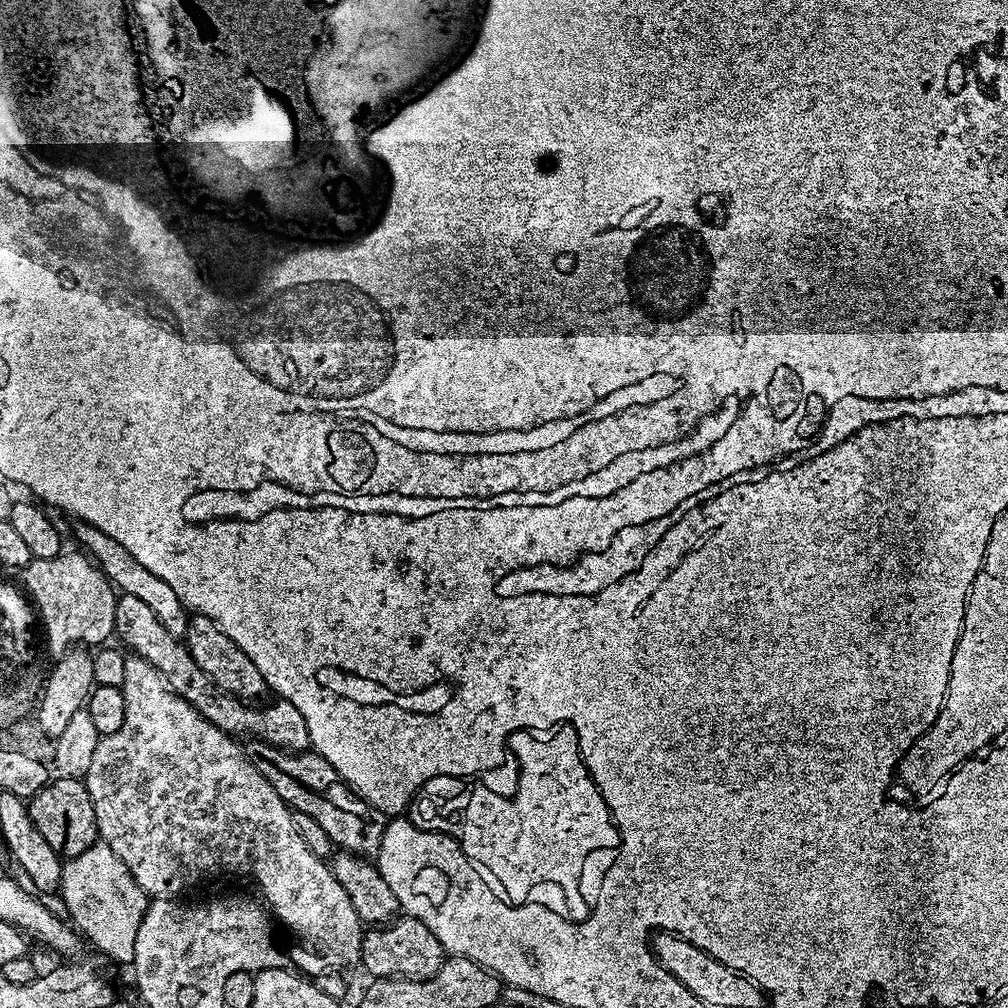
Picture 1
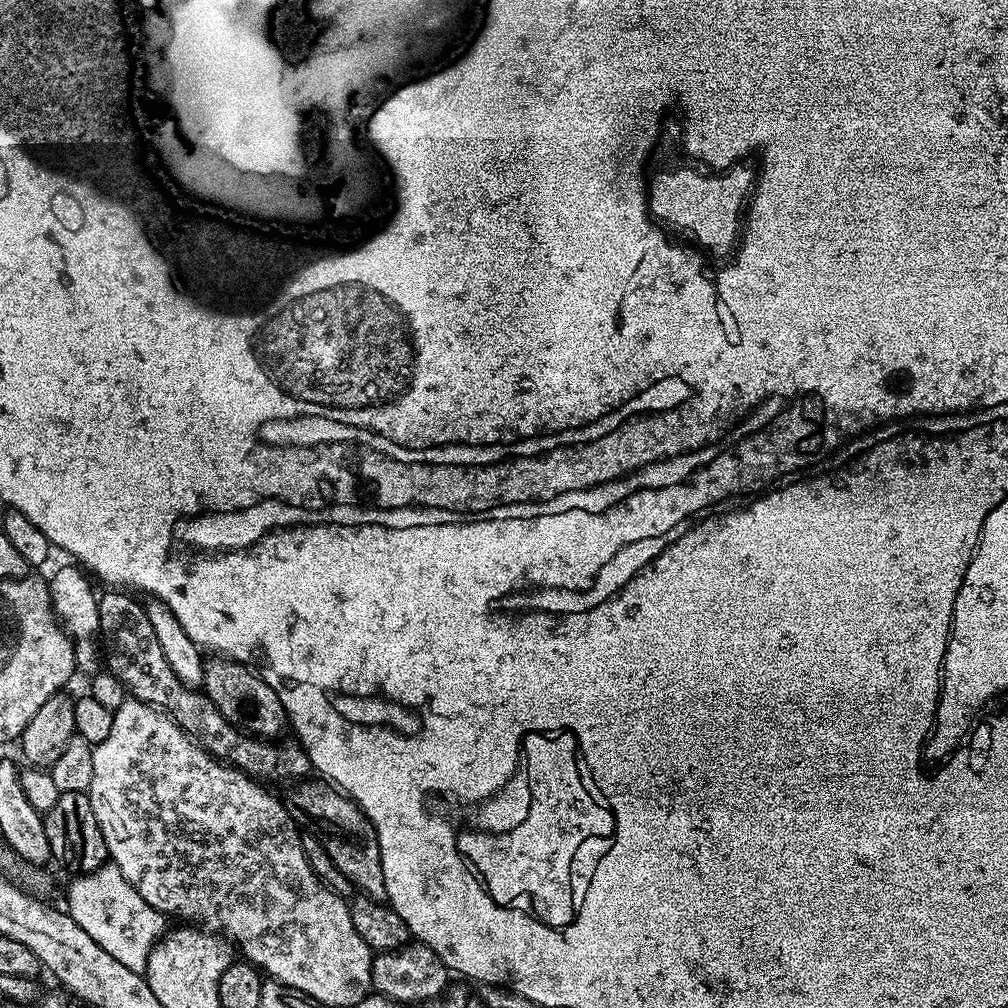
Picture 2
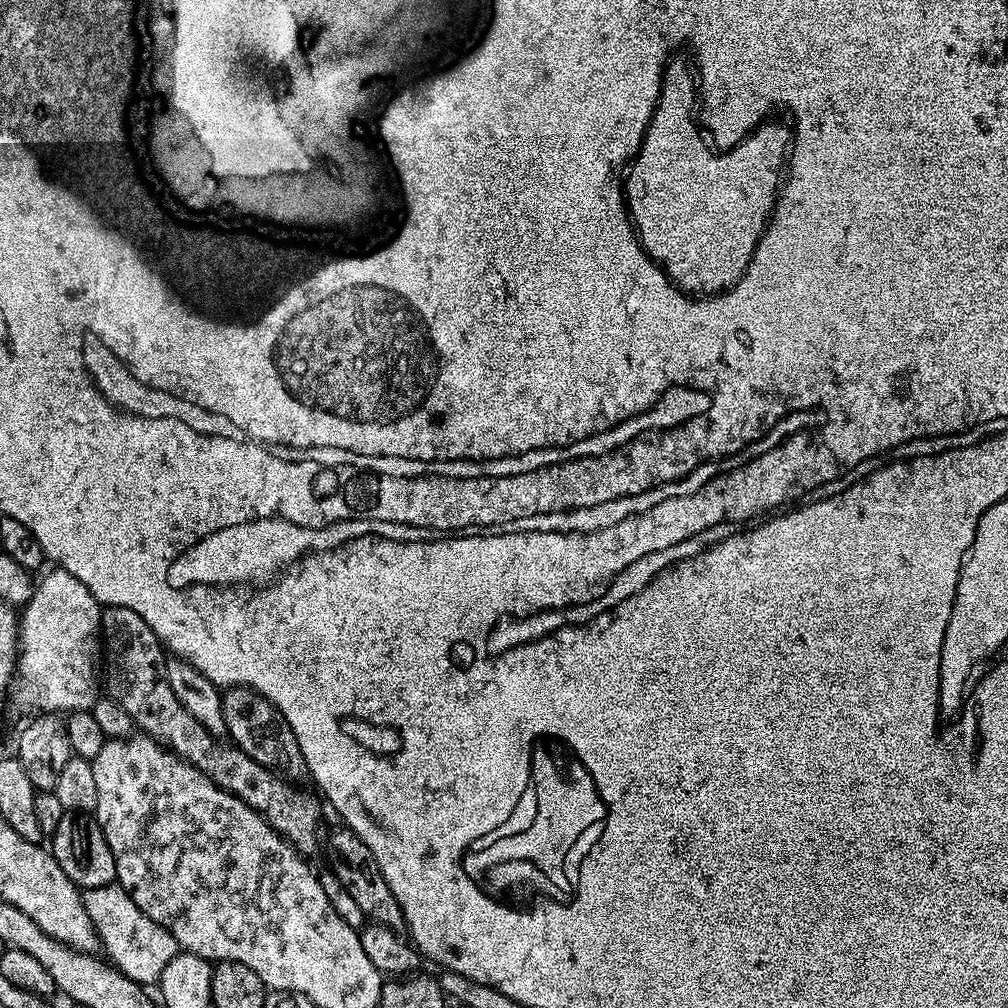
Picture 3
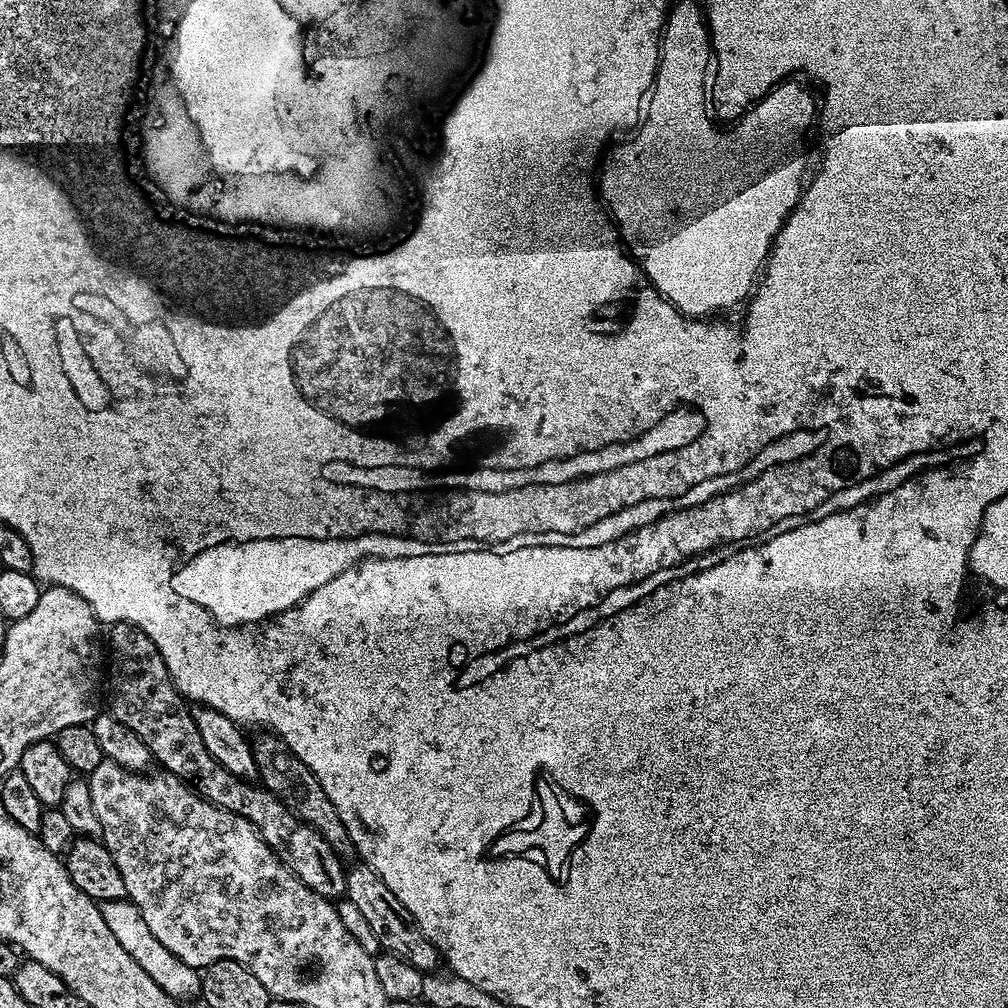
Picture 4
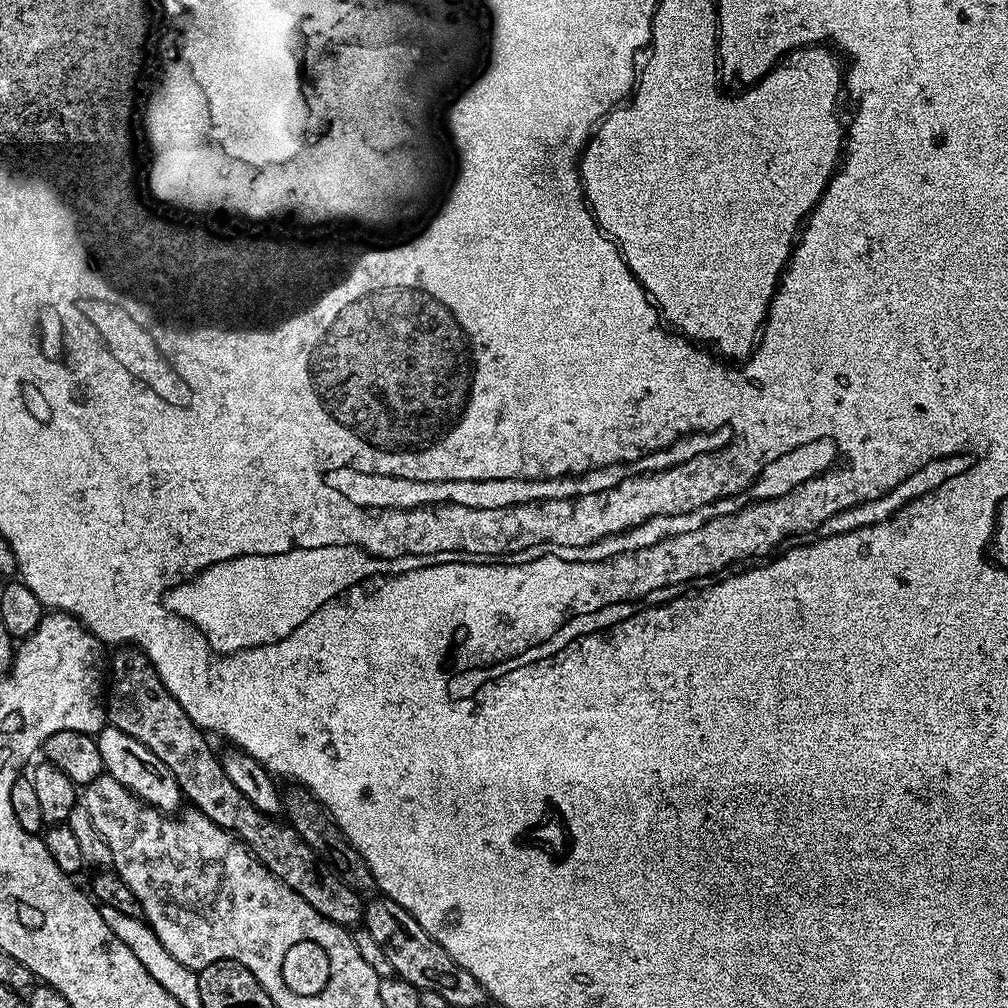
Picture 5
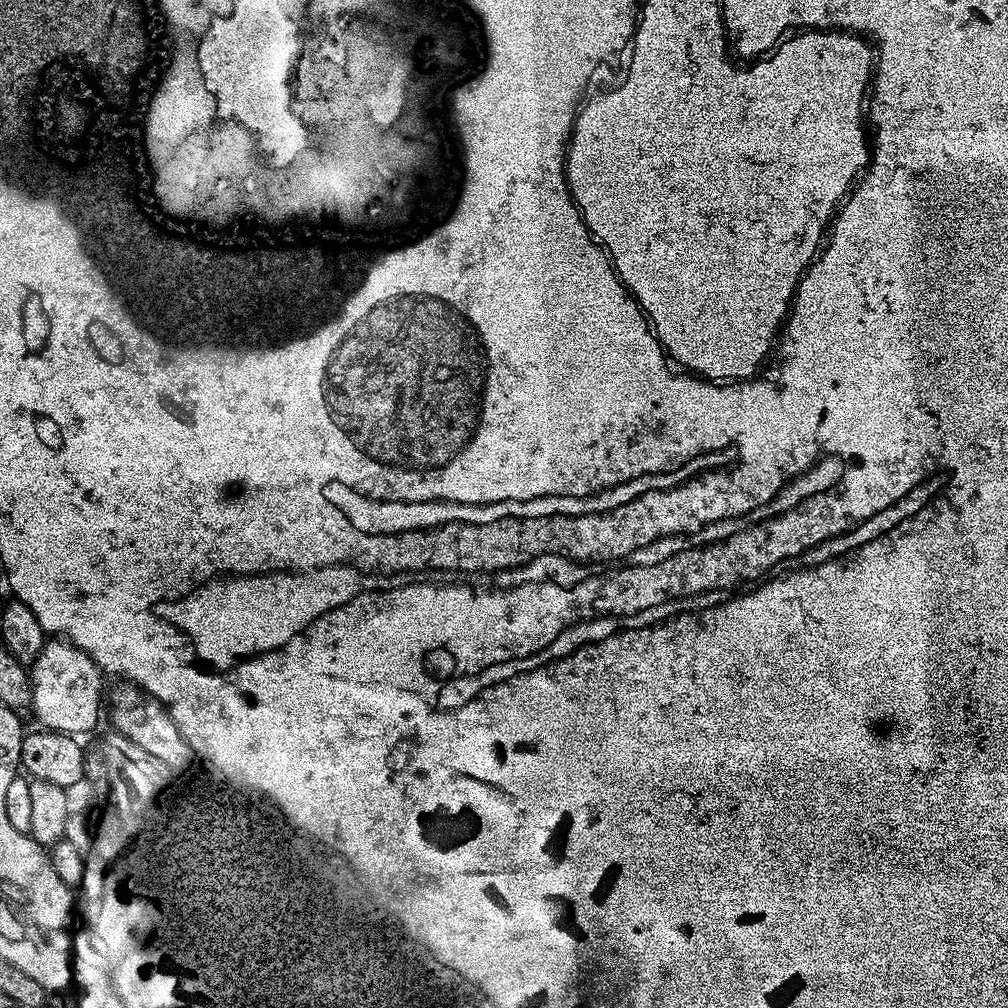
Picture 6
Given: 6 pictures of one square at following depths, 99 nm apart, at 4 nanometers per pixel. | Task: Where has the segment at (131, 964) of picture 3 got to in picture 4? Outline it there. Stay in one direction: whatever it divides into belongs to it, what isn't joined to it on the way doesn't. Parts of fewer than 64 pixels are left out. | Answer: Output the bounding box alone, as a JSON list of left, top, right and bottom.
[100,898,201,1002]

